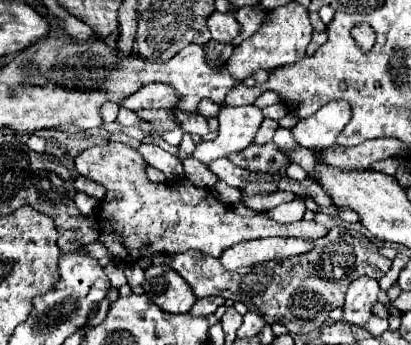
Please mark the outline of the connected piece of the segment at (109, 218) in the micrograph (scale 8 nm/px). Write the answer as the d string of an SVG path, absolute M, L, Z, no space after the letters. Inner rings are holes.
M127 144L93 146L75 158L75 166L81 176L97 180L107 190L97 210L97 220L101 224L99 240L105 244L107 254L117 262L131 264L143 256L151 258L153 254L179 254L187 250L199 250L219 258L229 246L243 240L265 236L317 240L329 232L325 226L307 220L279 224L263 214L247 218L237 216L231 206L221 204L209 190L195 188L185 180L151 184L145 176L143 156Z

